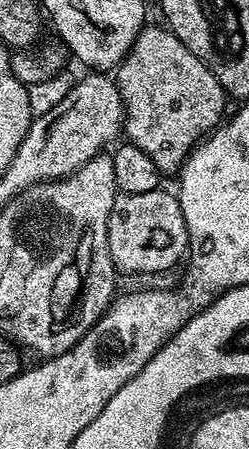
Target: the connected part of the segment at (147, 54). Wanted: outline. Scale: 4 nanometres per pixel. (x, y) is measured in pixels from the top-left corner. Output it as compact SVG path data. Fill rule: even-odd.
M160 23L152 24L142 28L135 38L131 50L115 69L115 79L125 107L123 132L128 143L139 146L139 150L143 150L143 154L147 154L147 158L155 162L162 174L169 174L176 173L190 152L222 123L227 93L213 71L198 56L191 54L187 46L183 46L174 32Z

